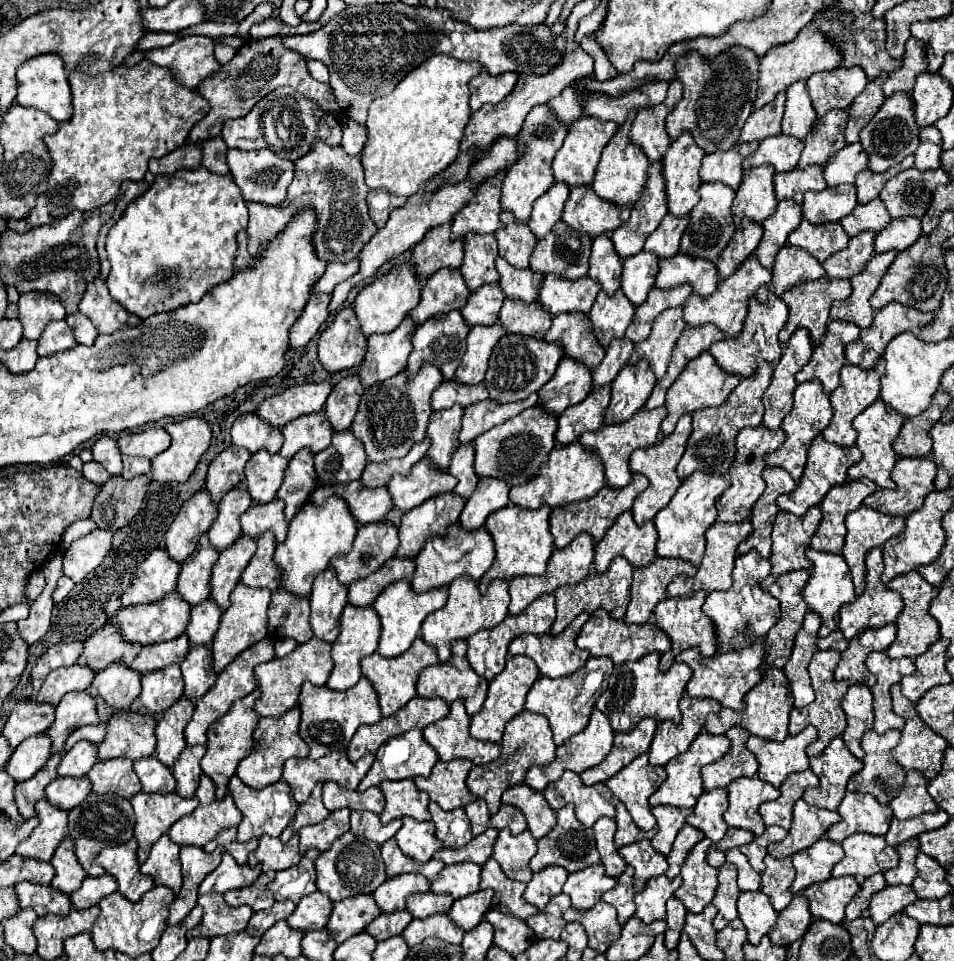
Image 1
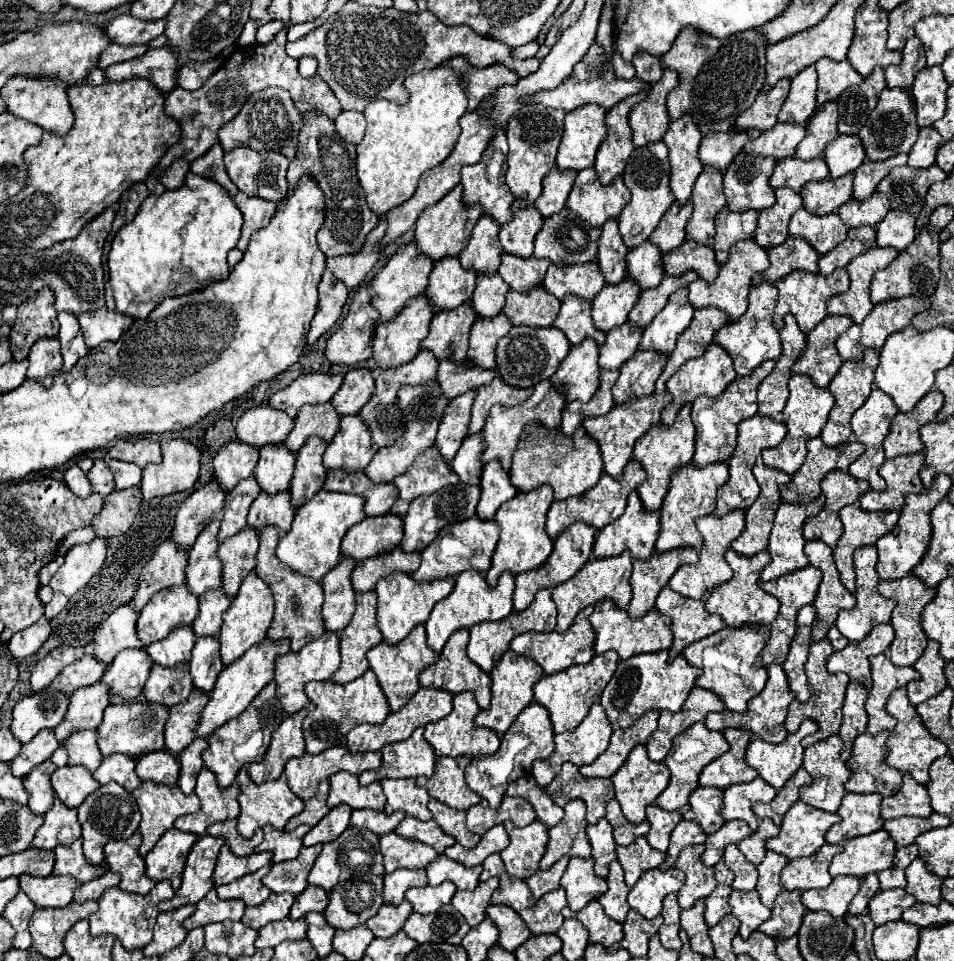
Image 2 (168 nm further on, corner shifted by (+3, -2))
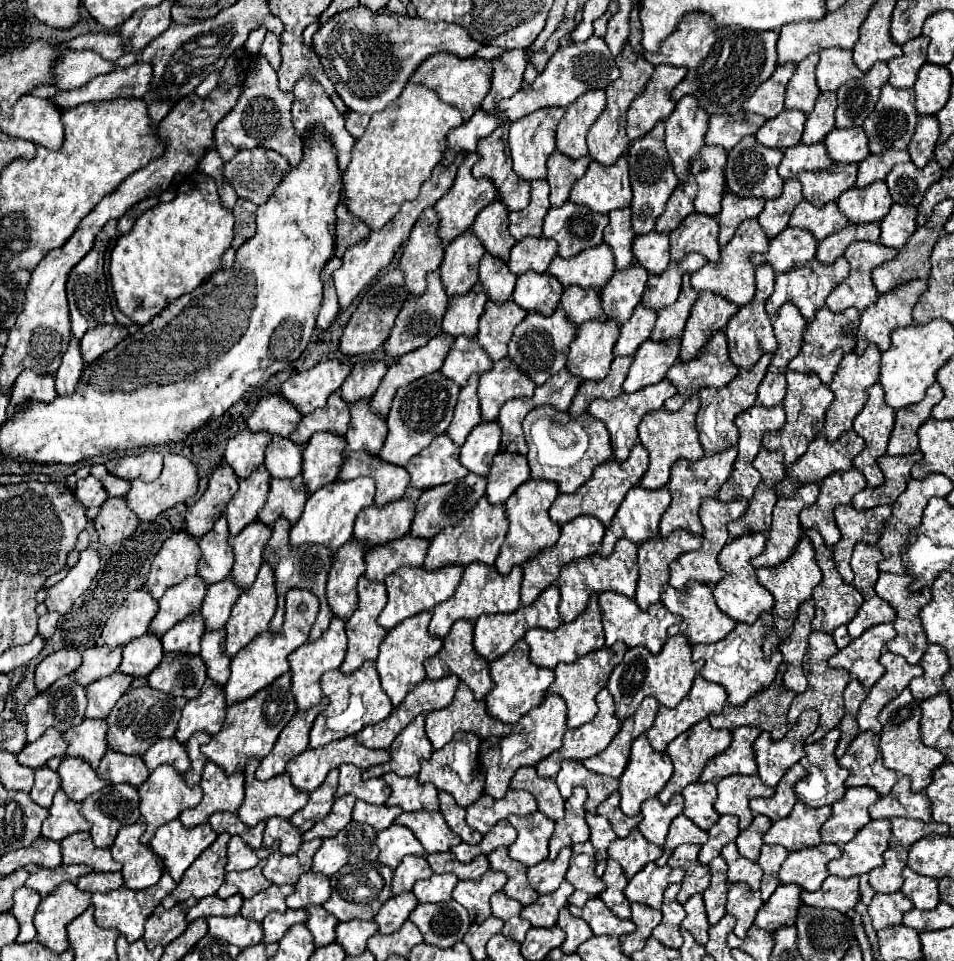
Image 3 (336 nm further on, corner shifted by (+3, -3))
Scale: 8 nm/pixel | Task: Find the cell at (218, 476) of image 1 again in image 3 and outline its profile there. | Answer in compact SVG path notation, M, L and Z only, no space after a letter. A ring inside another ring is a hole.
M241 431L229 439L225 449L225 463L235 471L239 479L245 479L259 465L263 465L263 459L265 459L263 453L269 441L271 441L269 433Z

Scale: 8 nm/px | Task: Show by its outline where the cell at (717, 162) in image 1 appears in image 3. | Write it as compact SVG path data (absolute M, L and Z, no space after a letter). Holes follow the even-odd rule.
M735 113L735 115L713 115L709 119L709 129L705 135L705 145L719 145L731 151L743 137L755 135L757 129L767 119L755 113Z

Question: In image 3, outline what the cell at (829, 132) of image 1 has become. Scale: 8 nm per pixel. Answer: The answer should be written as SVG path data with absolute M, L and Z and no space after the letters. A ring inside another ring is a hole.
M821 93L817 97L815 109L811 111L811 115L805 121L805 131L803 131L801 143L813 145L813 143L821 143L827 137L827 133L835 127L835 115L833 115L835 107L837 107L835 93Z

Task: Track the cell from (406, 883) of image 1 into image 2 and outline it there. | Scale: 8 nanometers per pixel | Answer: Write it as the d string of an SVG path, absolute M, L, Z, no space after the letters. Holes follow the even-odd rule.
M399 868L391 874L385 874L383 886L383 900L385 904L399 904L405 900L405 892L413 886L427 886L425 870L409 870Z

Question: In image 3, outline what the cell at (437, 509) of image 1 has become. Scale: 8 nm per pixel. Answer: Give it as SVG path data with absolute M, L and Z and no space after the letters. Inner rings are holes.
M469 473L467 477L463 477L459 481L451 481L451 483L423 491L419 501L415 503L415 517L413 517L413 525L411 525L409 535L421 537L421 539L433 539L445 527L459 525L463 521L463 517L469 513L469 509L475 507L477 499L481 499L485 495L485 489L487 489L485 477Z

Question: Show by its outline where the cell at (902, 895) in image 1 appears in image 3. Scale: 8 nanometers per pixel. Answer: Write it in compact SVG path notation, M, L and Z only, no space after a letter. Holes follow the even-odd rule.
M875 893L875 897L869 903L869 915L873 919L873 929L879 931L883 927L891 927L891 925L899 925L903 915L913 909L913 903L901 893Z

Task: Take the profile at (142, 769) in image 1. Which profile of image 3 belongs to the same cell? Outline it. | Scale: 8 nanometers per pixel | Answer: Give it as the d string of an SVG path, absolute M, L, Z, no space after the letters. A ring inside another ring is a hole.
M175 737L173 739L161 739L157 741L145 755L143 761L147 765L149 771L153 771L159 765L171 765L177 773L185 773L189 769L189 757L187 751L183 747L183 743L179 743Z

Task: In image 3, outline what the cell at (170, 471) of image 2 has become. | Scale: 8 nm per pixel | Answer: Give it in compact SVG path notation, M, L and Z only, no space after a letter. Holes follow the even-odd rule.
M167 453L165 467L155 481L145 481L145 479L131 481L131 491L127 493L127 505L137 513L137 517L141 521L153 521L161 511L173 507L175 503L181 503L181 501L193 497L197 491L197 481L199 481L197 467L187 457L177 455L177 453Z

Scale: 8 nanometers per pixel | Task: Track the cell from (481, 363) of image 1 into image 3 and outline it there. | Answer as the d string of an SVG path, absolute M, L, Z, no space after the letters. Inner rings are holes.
M487 301L485 313L479 319L477 341L493 363L507 357L507 343L513 335L515 325L523 321L525 315L527 313L521 307L517 307L513 301L507 301L503 305Z

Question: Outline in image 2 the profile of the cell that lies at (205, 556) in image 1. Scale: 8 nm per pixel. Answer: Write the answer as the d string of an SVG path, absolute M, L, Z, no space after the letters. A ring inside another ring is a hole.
M219 520L207 526L193 548L189 550L189 566L187 566L187 586L195 596L201 596L205 590L221 586L221 570L223 564L217 558L217 532Z

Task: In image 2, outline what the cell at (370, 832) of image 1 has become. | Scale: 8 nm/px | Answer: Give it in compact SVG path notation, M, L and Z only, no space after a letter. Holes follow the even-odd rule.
M353 810L353 816L351 816L351 826L355 828L367 828L367 830L373 830L377 836L383 836L383 834L389 834L395 830L395 826L405 818L405 814L401 810L393 812L391 816L381 812L381 810Z

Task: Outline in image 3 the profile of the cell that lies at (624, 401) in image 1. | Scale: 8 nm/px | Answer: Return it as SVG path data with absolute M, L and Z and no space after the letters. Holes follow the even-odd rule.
M679 339L677 343L645 341L633 355L633 363L623 383L623 391L633 393L637 389L663 381L667 369L677 361L677 357L679 357Z

